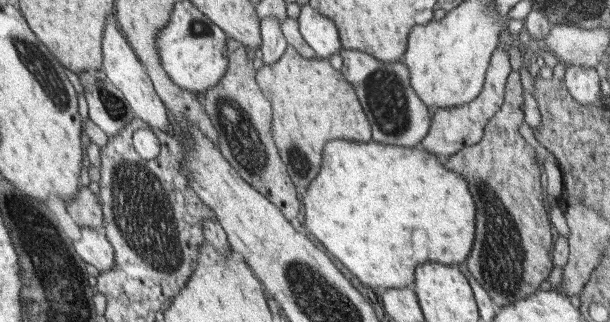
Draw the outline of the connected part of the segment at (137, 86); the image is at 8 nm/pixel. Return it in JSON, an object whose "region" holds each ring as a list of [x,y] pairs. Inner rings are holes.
{"region":[[[109,16],[102,36],[102,69],[106,78],[111,85],[124,94],[132,116],[137,116],[147,122],[149,128],[154,131],[159,129],[166,133],[172,131],[168,108],[159,98],[146,68],[135,54],[128,40],[119,32],[119,28],[117,28],[117,24],[114,24],[113,18],[114,16]]]}

